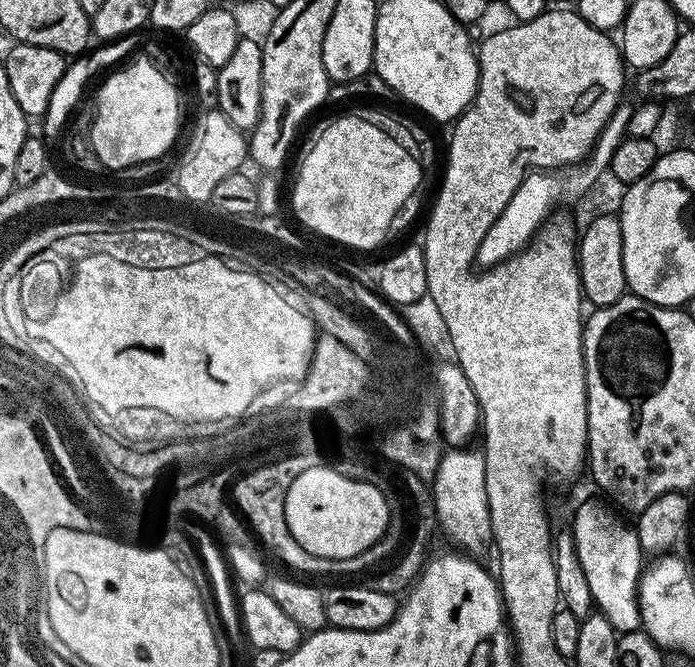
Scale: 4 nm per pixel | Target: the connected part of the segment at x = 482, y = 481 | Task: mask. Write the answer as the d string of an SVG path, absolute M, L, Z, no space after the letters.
M456 446L441 458L435 465L434 501L436 507L436 519L439 527L444 527L444 532L453 540L457 549L463 550L473 558L484 558L493 547L492 523L490 522L490 506L486 502L486 470L484 469L483 451L471 452L471 447Z

